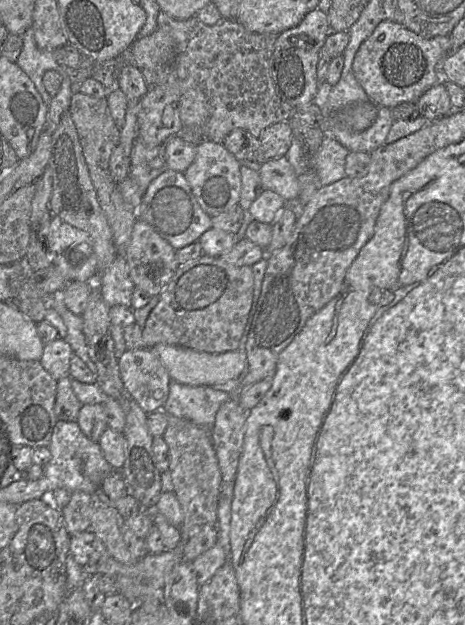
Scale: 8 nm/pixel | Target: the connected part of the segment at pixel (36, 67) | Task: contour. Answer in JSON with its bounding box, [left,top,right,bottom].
[16,27,70,106]

